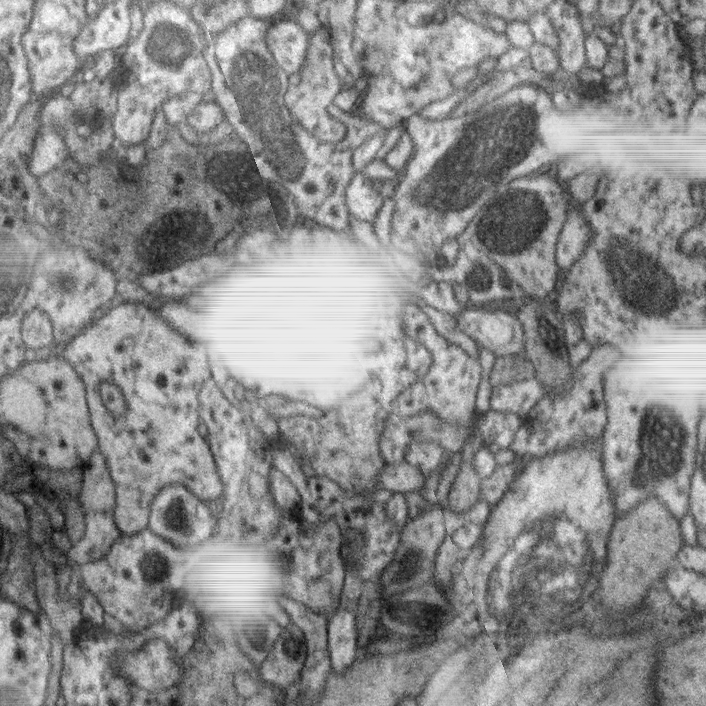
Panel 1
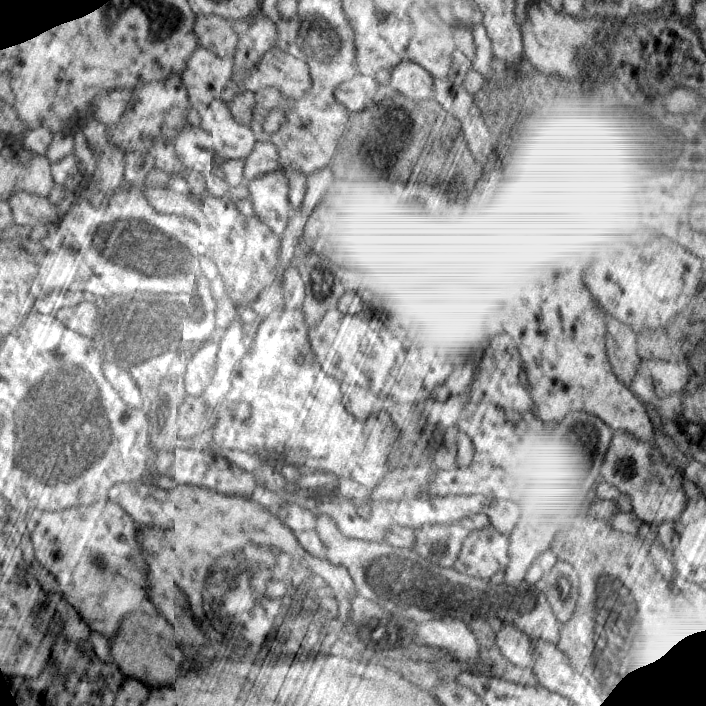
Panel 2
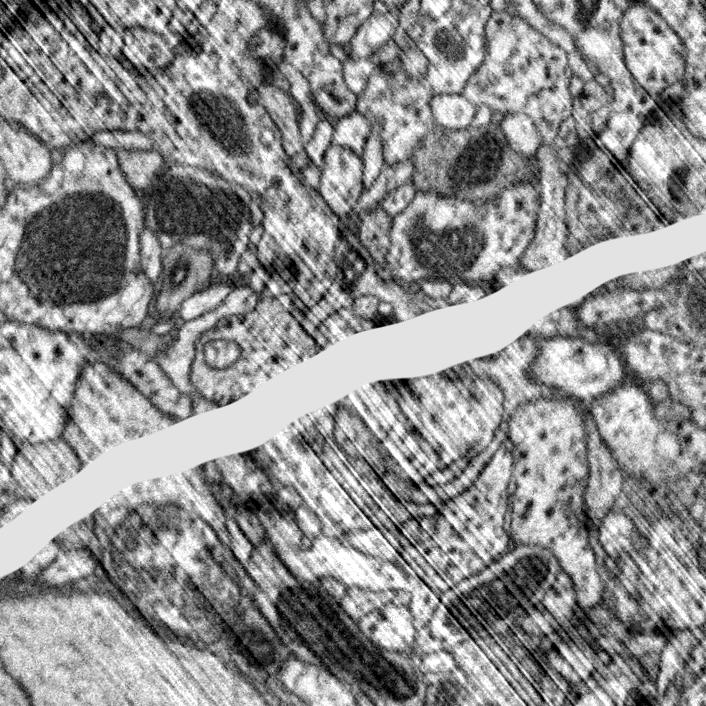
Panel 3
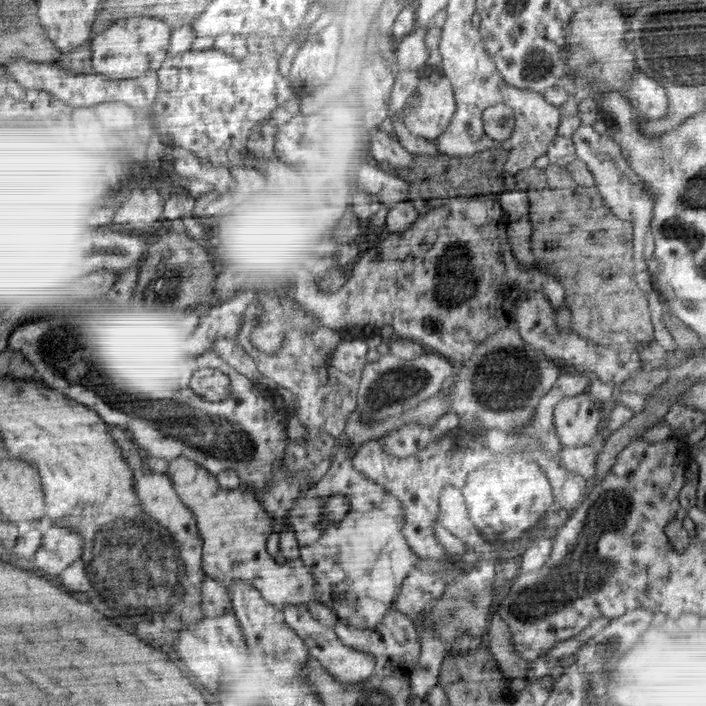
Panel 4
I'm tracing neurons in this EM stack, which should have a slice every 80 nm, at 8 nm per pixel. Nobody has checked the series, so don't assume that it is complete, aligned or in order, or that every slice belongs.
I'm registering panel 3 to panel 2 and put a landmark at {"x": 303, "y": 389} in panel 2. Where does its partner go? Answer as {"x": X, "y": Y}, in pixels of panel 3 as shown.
{"x": 285, "y": 359}

